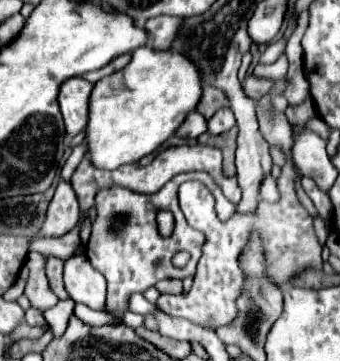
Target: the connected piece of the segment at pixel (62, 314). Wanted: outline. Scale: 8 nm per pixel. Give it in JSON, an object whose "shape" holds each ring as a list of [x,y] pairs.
{"shape":[[[68,299],[68,301],[58,301],[58,305],[54,305],[52,309],[46,309],[44,311],[44,317],[48,321],[48,325],[52,327],[52,333],[54,337],[56,335],[62,335],[66,325],[68,325],[68,317],[74,313],[74,301]]]}

